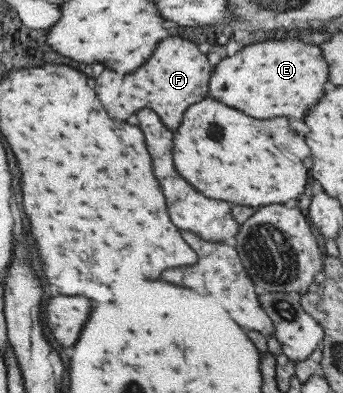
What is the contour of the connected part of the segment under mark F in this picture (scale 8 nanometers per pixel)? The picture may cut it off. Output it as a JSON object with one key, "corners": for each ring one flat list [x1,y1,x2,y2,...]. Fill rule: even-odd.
{"corners":[[180,37,162,39,162,43,158,43,158,47,154,49,150,61,146,61,146,65,142,65,136,73,126,75,126,79,132,79,132,87,128,87,120,97,110,99,112,107,106,105,106,111,112,113,114,119,126,119,132,113,136,113,138,109,148,107,160,115,162,123,170,131,176,131,182,123,182,115,186,109,190,105,210,97,208,79,212,75,212,69,214,67,208,63,206,55,200,53,192,41,186,41],[136,79,142,79,148,83,148,87,146,87,146,91,142,91,142,95,140,95,140,87,134,83]]}

